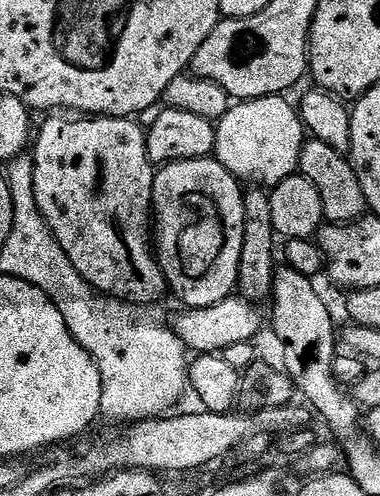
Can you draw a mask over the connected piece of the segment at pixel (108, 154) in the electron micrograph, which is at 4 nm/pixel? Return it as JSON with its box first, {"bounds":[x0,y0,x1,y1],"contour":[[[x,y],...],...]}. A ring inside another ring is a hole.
{"bounds":[32,114,168,306],"contour":[[[62,114],[51,115],[49,118],[43,119],[46,121],[43,122],[42,129],[39,132],[37,129],[36,141],[32,146],[34,177],[36,178],[36,204],[40,206],[40,212],[48,222],[52,234],[60,242],[64,254],[68,254],[72,266],[76,266],[78,273],[85,278],[91,288],[115,300],[139,306],[153,305],[153,300],[160,299],[164,294],[167,295],[168,285],[166,277],[162,275],[162,266],[158,263],[155,249],[152,247],[152,205],[154,202],[154,174],[156,168],[155,165],[151,164],[150,155],[148,154],[148,146],[146,145],[147,129],[143,125],[141,128],[137,124],[139,122],[137,119],[124,116],[83,115],[81,118],[70,118],[67,124],[65,118],[67,119]]]}

